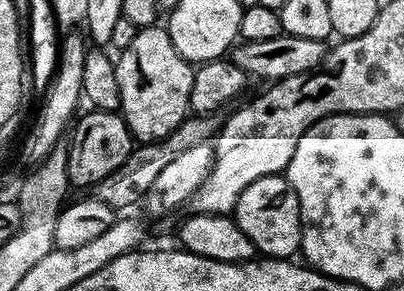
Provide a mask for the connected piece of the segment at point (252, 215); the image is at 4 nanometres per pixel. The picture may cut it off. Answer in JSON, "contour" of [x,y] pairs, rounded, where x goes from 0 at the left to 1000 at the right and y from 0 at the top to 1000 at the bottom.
{"contour":[[[703,601],[653,605],[601,667],[592,667],[592,694],[582,718],[587,780],[601,790],[611,818],[621,818],[629,856],[656,887],[725,887],[745,849],[745,725],[740,680]]]}

